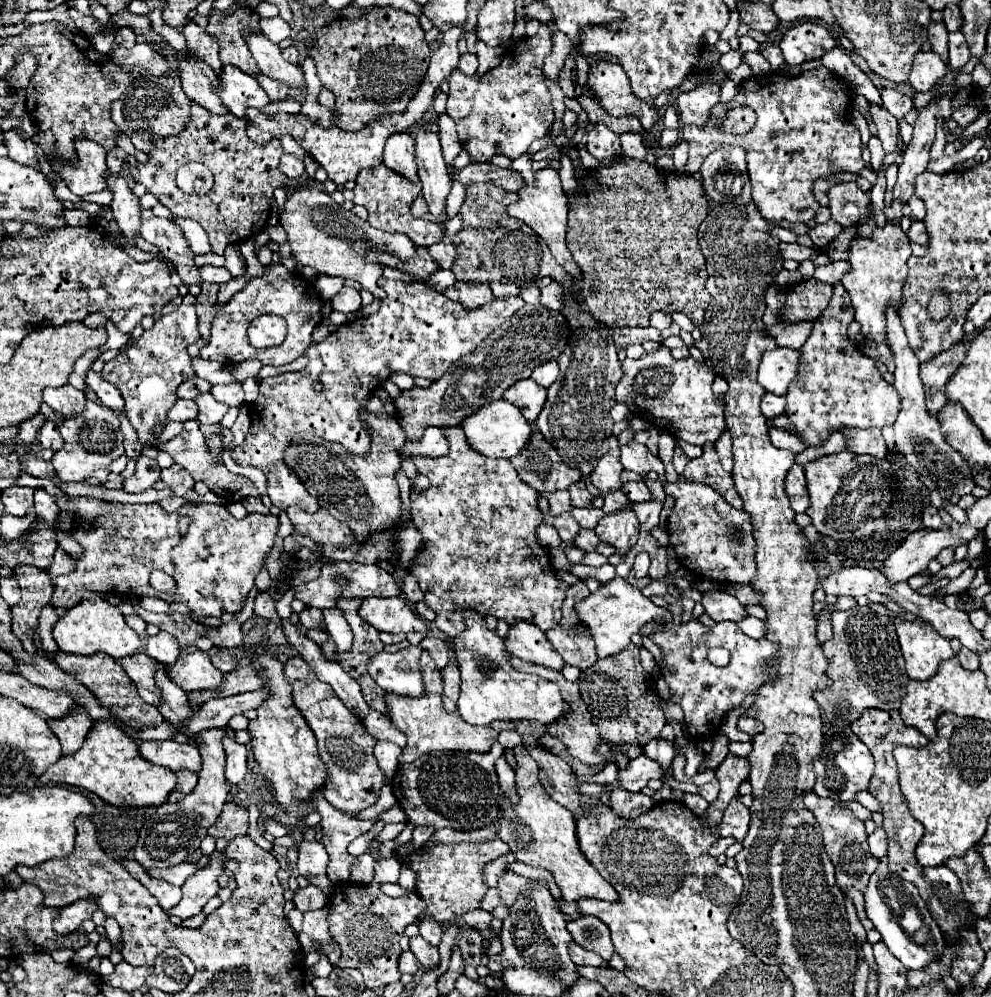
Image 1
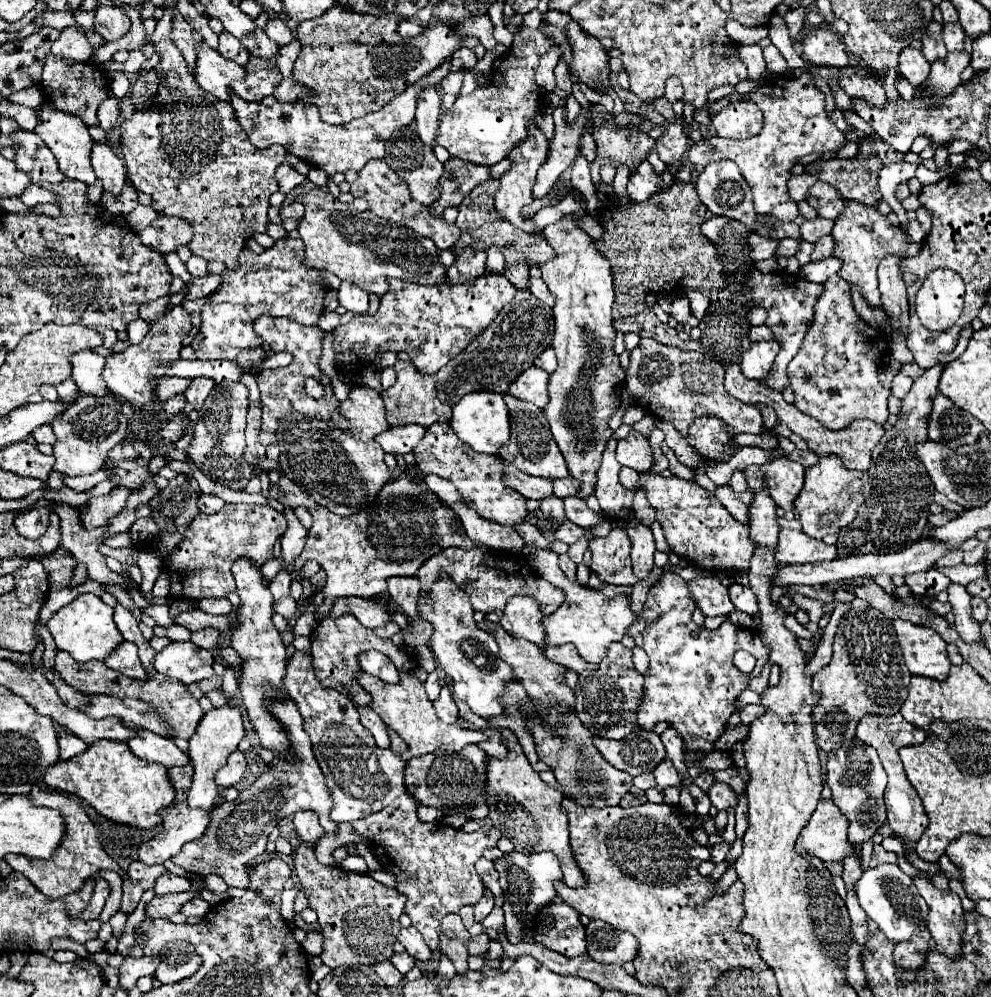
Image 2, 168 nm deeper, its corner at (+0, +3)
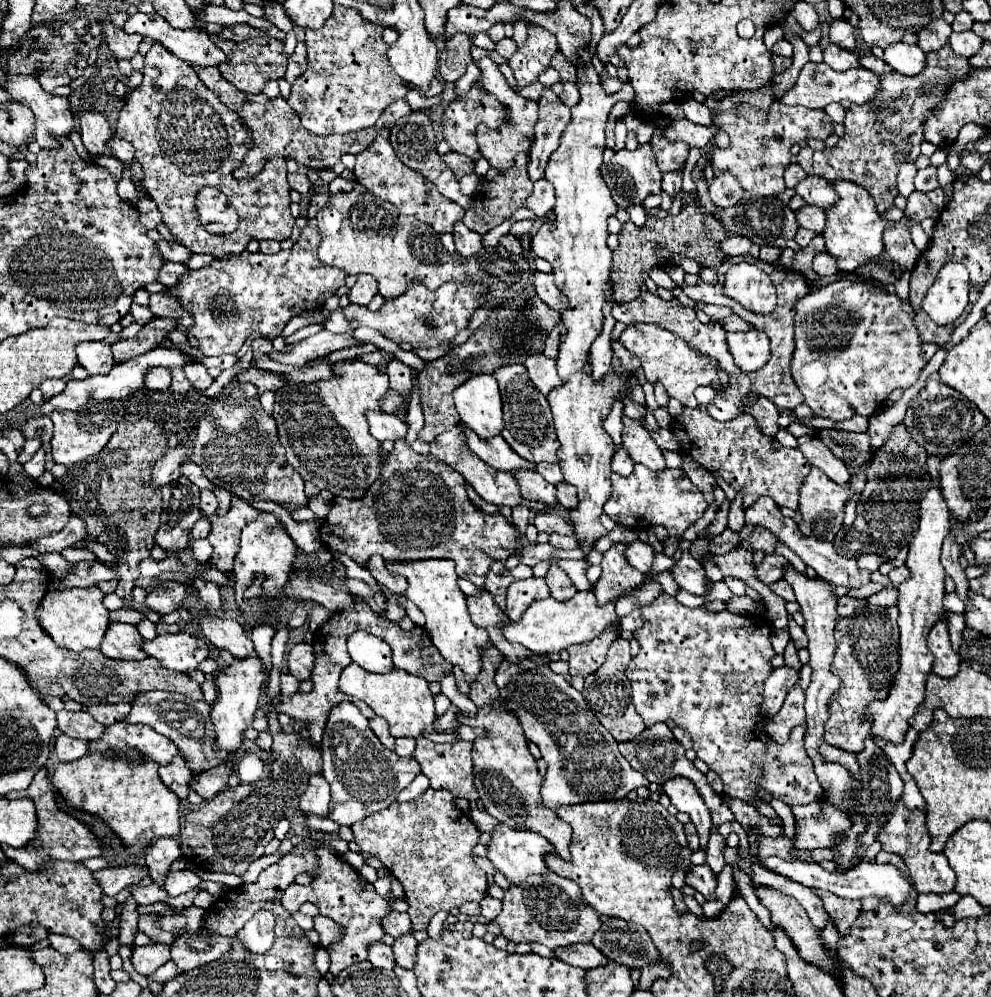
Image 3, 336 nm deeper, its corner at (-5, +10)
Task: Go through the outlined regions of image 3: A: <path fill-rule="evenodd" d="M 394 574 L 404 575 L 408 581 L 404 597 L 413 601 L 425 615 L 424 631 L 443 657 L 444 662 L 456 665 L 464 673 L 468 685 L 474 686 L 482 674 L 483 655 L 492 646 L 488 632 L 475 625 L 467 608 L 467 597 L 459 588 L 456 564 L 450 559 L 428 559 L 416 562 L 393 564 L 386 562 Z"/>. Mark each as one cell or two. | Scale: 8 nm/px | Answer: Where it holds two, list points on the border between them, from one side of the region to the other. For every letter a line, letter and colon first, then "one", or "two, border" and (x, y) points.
A: one

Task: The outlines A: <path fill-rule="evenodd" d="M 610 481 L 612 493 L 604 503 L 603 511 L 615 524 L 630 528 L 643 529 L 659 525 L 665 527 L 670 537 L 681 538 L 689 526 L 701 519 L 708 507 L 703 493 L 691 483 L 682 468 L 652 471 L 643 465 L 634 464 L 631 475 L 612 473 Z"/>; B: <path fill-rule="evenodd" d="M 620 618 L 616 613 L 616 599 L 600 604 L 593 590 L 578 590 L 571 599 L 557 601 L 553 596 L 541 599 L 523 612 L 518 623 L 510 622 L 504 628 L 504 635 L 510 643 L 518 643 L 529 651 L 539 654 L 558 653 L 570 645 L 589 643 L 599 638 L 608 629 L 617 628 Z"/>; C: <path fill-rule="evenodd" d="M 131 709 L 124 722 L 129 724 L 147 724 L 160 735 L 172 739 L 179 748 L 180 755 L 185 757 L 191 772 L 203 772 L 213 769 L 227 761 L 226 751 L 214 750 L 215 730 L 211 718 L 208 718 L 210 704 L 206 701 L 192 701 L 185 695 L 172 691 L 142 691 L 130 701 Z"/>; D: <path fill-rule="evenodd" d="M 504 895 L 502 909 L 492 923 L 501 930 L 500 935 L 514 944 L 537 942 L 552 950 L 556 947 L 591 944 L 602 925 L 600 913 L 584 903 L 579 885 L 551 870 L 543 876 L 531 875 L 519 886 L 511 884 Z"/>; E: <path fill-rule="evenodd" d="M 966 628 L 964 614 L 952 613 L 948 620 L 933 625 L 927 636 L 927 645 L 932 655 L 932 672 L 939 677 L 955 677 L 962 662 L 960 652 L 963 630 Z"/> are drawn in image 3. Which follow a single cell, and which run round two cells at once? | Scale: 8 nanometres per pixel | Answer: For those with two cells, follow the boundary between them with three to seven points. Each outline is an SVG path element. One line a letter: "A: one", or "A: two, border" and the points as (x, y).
A: one
B: one
C: one
D: one
E: two, border (946, 620), (950, 645), (959, 654)

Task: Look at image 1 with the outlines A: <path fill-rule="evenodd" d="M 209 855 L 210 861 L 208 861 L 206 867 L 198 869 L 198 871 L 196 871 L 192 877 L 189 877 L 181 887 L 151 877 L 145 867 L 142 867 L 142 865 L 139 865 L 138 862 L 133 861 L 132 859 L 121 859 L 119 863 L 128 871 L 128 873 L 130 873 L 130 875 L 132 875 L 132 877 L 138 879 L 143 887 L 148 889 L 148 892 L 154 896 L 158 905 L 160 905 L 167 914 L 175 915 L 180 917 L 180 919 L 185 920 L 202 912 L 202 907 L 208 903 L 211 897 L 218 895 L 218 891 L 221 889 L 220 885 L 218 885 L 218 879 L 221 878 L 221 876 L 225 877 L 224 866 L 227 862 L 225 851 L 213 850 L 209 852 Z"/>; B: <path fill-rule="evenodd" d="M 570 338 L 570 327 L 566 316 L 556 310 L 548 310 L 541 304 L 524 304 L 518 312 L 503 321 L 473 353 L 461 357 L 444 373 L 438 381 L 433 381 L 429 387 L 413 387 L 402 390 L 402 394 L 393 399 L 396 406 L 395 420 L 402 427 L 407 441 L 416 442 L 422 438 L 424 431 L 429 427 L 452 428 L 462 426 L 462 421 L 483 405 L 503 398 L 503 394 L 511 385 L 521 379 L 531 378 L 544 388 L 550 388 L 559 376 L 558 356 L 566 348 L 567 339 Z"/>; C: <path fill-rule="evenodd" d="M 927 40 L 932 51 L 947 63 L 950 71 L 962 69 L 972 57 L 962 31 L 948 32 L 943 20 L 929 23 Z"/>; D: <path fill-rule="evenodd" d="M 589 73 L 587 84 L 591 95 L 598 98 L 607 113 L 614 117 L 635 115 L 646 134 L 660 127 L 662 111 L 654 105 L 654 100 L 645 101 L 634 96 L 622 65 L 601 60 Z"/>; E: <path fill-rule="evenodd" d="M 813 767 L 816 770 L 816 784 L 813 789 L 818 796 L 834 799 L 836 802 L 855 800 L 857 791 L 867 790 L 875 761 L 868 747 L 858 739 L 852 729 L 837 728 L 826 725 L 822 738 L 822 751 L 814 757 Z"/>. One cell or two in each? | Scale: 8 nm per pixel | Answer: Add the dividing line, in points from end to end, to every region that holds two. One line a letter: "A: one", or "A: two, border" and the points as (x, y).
A: two, border (181, 887), (181, 898), (172, 908), (166, 911)
B: two, border (556, 361), (548, 360), (536, 366), (530, 373), (531, 377)
C: two, border (949, 32), (946, 38), (947, 63)
D: one
E: one

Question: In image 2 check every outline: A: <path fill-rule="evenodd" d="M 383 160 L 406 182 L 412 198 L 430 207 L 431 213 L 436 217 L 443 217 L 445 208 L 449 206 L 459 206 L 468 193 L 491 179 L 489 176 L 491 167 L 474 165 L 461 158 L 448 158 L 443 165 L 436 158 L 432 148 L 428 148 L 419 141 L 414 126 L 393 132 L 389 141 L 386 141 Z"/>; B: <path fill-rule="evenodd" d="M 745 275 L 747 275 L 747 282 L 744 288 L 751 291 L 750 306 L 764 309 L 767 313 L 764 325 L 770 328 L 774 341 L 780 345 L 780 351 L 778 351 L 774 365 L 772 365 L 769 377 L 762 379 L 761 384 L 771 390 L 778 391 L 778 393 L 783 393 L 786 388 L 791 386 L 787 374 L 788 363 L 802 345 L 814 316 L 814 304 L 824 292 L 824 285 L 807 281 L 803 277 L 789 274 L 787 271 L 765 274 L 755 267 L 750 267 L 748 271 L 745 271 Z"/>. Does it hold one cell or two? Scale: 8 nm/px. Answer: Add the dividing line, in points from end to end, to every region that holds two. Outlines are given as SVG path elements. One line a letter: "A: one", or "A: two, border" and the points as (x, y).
A: two, border (443, 165), (443, 172), (439, 179), (439, 197), (429, 206)
B: one

